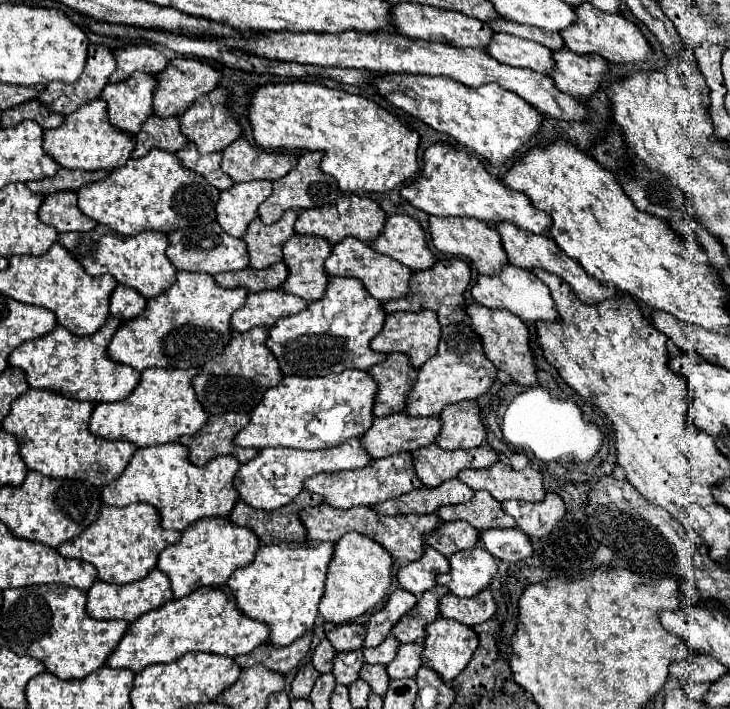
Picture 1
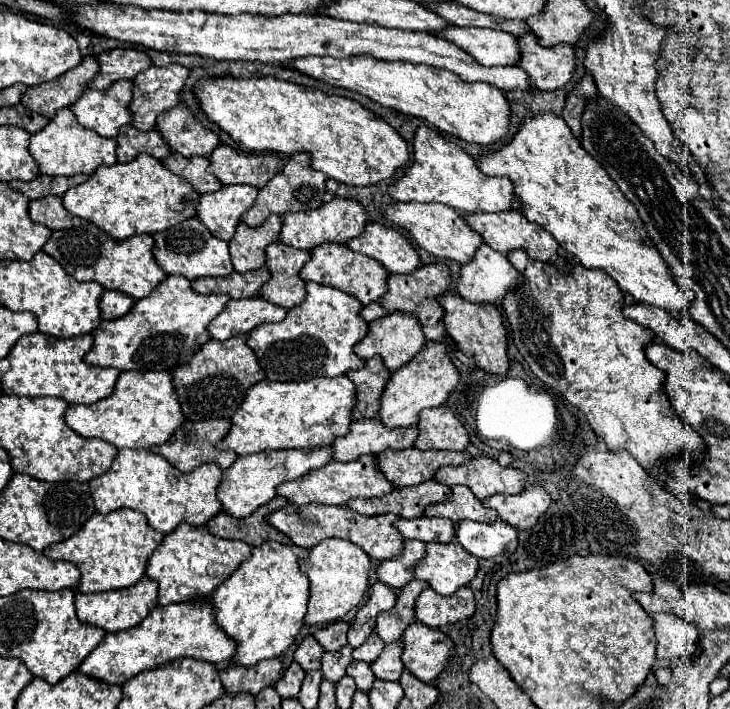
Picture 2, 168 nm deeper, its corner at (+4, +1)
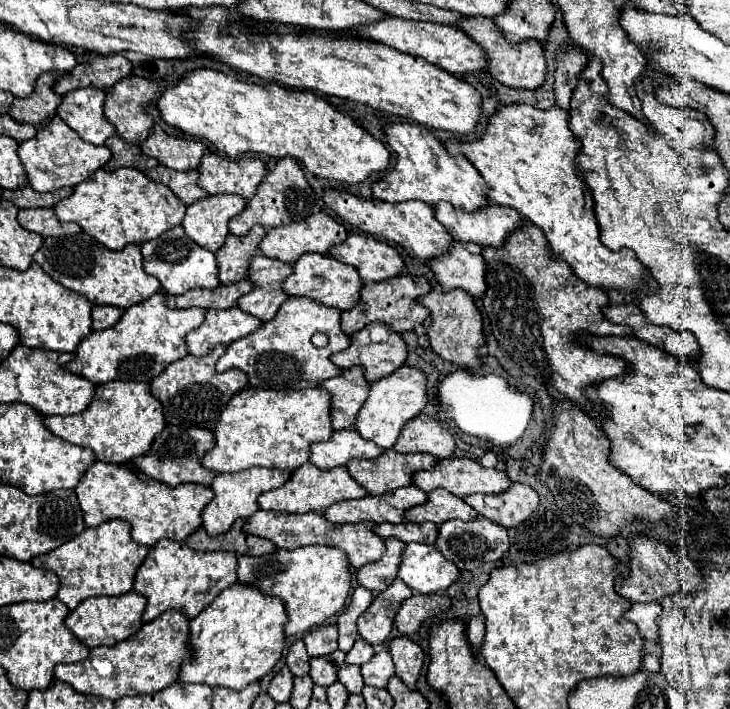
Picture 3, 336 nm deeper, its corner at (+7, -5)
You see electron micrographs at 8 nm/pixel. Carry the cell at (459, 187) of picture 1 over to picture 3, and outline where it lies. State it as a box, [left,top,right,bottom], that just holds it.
[372,122,492,212]

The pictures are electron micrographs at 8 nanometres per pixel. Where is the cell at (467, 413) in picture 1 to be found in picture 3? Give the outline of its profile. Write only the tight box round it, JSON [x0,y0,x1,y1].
[394,414,456,460]

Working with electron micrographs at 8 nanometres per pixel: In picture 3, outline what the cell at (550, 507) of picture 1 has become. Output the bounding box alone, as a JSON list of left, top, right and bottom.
[464,484,538,528]

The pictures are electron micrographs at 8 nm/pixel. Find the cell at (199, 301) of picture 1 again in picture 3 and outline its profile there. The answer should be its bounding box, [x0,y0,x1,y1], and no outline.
[68,292,206,384]

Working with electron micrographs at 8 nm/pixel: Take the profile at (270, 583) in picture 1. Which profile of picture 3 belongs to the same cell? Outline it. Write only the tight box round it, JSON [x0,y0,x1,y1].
[180,582,286,690]

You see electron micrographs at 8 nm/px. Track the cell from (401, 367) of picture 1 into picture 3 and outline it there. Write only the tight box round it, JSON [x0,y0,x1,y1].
[320,368,370,428]

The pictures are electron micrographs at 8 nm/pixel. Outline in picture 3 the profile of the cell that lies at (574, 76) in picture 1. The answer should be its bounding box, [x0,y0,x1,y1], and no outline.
[458,18,546,90]

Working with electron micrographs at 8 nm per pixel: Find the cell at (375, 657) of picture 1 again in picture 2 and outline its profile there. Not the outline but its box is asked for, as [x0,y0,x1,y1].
[353,634,383,662]

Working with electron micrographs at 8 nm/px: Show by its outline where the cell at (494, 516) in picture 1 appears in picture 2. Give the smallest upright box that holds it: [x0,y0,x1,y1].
[423,486,499,522]

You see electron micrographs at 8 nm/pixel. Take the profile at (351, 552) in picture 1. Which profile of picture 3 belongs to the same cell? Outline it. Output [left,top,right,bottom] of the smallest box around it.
[238,546,352,636]

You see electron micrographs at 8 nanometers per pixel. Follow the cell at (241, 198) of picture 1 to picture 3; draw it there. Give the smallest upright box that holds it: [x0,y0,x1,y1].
[182,194,246,252]

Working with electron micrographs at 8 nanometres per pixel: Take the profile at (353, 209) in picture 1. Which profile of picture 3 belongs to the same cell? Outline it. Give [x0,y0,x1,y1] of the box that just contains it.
[260,212,348,264]

